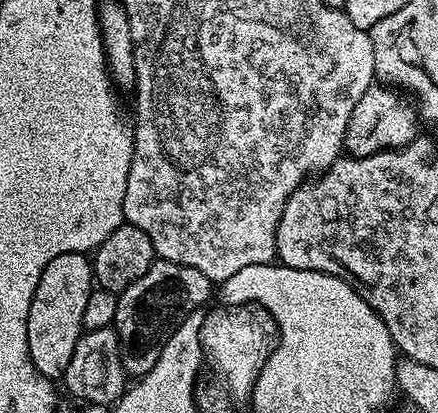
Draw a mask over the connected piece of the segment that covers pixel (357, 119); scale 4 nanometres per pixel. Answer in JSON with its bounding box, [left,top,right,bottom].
[343,82,418,156]

